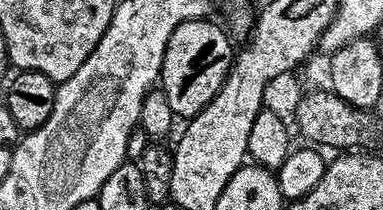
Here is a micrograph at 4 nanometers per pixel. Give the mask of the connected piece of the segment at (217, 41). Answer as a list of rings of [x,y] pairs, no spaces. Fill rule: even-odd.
[[[210,18],[187,19],[169,37],[163,58],[161,88],[175,117],[190,121],[217,97],[235,62],[236,48],[231,48],[232,36],[222,26],[210,23]]]

